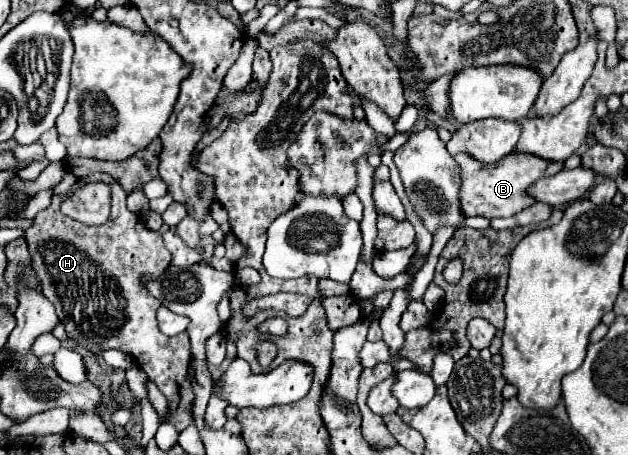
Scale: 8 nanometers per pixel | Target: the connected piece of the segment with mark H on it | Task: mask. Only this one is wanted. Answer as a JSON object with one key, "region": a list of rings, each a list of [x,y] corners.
{"region":[[[100,173],[100,181],[112,187],[110,219],[100,227],[82,225],[60,213],[58,195],[54,195],[50,207],[42,209],[34,217],[32,227],[26,229],[24,233],[24,237],[28,239],[28,251],[32,255],[32,269],[36,271],[42,283],[42,293],[54,303],[56,313],[62,325],[66,327],[68,337],[94,355],[100,355],[104,349],[118,349],[134,357],[136,365],[148,375],[148,379],[152,379],[158,385],[158,389],[168,401],[168,413],[160,417],[160,423],[170,423],[176,427],[178,433],[182,433],[188,425],[192,425],[192,407],[196,399],[196,395],[192,393],[192,383],[188,379],[191,360],[189,336],[186,331],[173,337],[160,333],[158,323],[156,323],[156,311],[160,307],[160,301],[148,295],[138,281],[140,275],[156,277],[156,273],[162,273],[162,269],[168,269],[172,255],[162,245],[160,233],[148,229],[146,223],[142,223],[144,221],[142,215],[128,211],[126,191],[122,189],[122,185],[108,173]]]}

